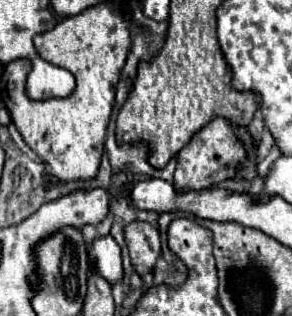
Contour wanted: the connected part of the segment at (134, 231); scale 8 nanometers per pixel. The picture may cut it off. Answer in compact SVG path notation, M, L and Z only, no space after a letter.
M132 221L124 227L124 239L132 257L134 269L144 275L152 271L156 259L160 257L160 233L154 225L146 221Z

